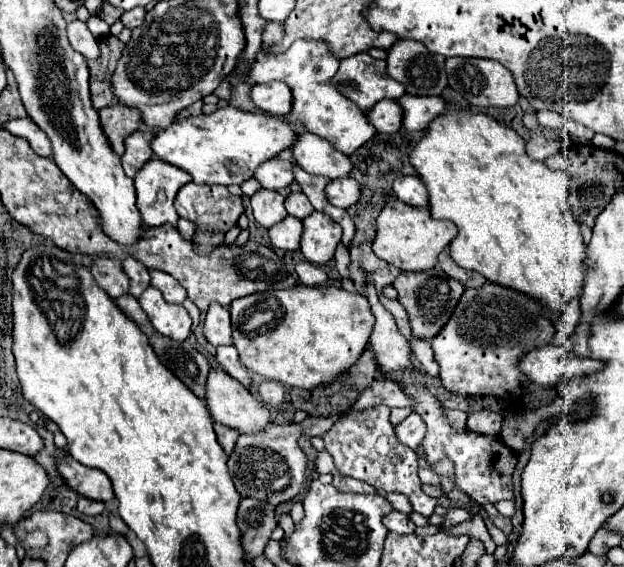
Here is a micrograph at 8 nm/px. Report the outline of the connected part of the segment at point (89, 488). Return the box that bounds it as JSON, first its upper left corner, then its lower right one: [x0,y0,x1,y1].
[57,453,115,501]

